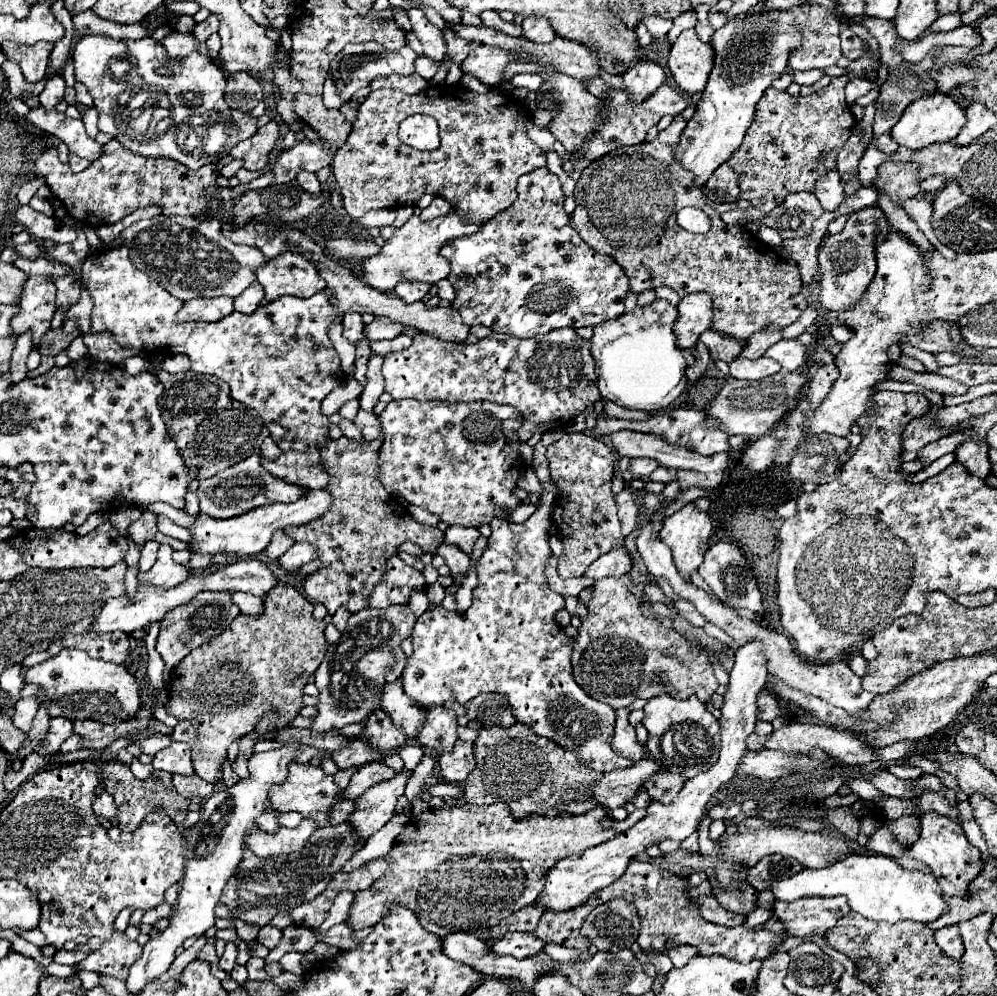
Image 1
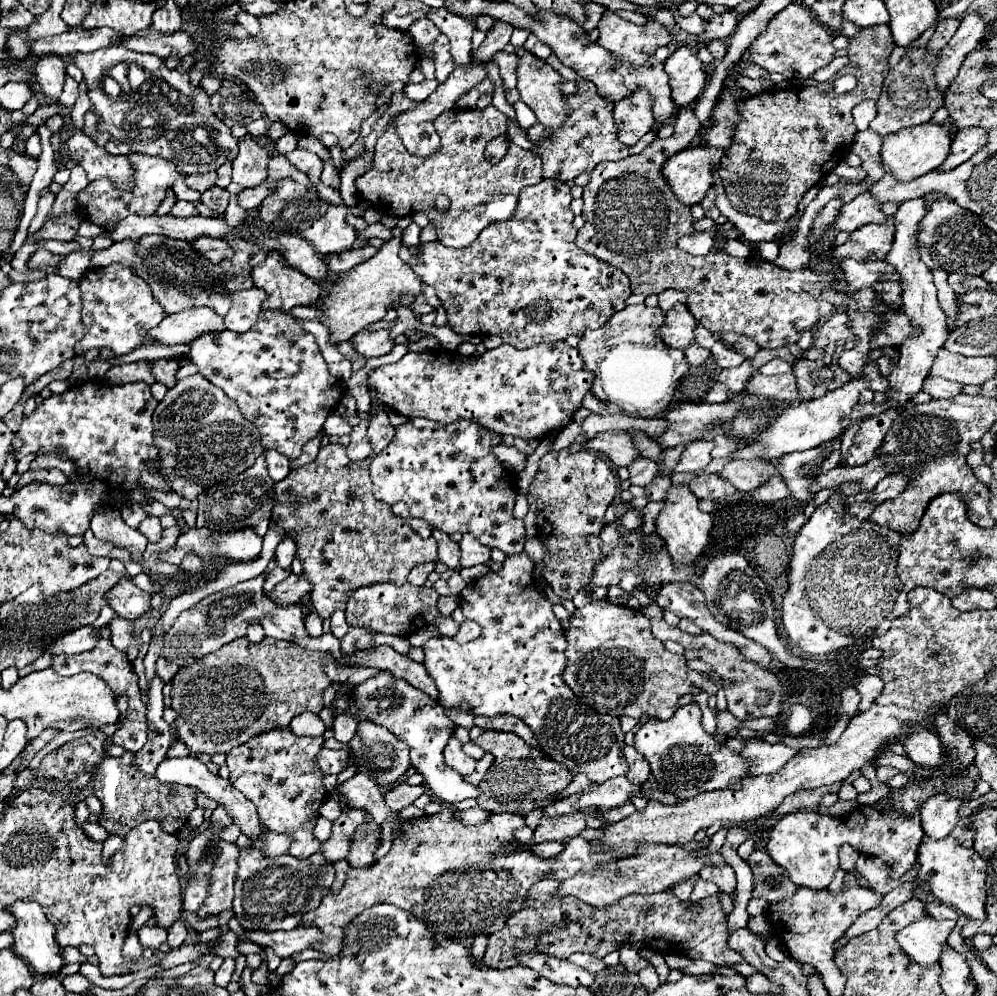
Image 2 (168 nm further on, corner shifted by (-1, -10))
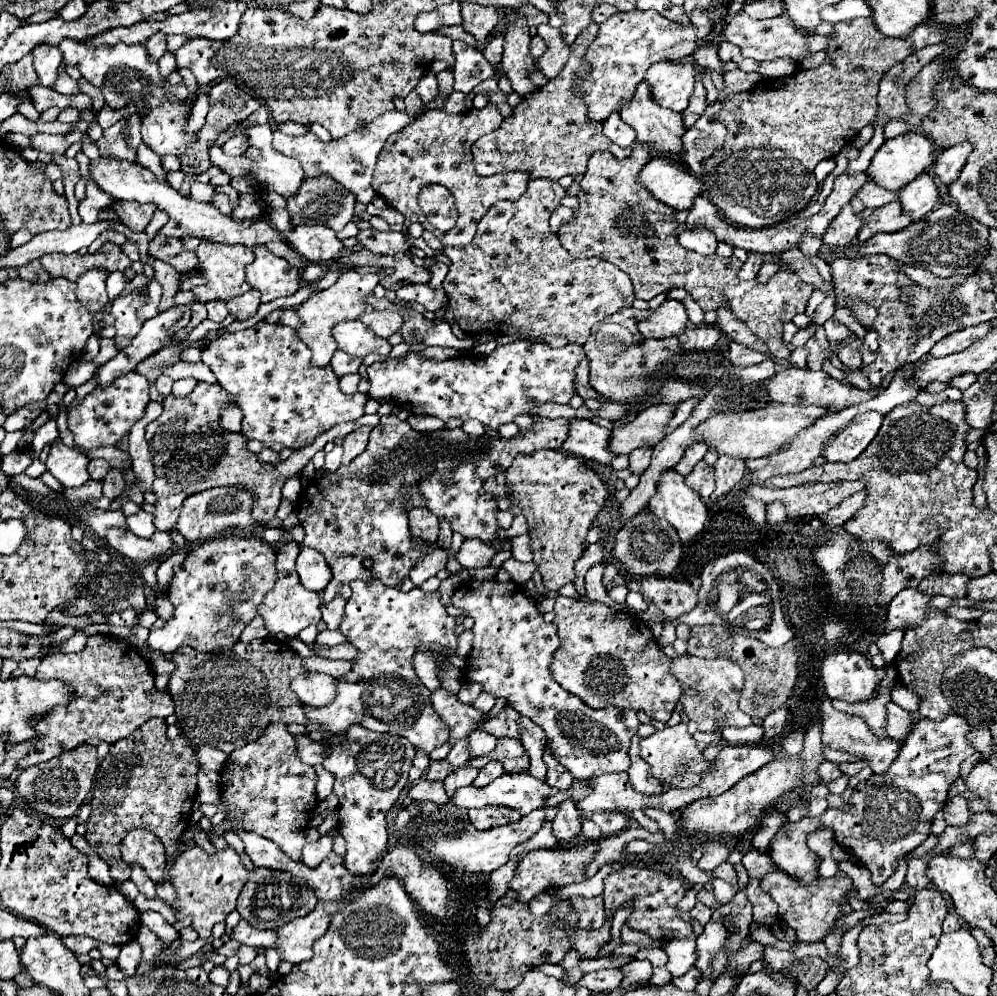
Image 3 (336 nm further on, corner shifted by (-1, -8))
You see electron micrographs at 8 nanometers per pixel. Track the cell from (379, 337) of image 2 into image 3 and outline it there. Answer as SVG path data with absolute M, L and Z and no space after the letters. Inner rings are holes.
M350 320L350 322L340 322L332 328L332 336L338 344L338 350L344 350L350 356L364 358L368 354L390 354L392 346L388 344L386 338L376 336L366 324L360 320Z

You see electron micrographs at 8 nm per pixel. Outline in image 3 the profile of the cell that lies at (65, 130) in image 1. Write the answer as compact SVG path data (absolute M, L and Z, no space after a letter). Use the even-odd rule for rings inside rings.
M98 158L94 162L90 162L90 172L92 172L92 178L94 182L108 194L112 194L116 200L134 200L134 202L140 202L140 204L156 204L158 210L166 212L170 216L170 222L162 228L158 234L162 236L170 236L170 238L186 238L186 236L192 236L192 238L202 238L202 240L208 240L208 242L226 242L226 244L244 244L248 248L260 244L260 246L266 246L272 254L284 258L292 268L302 268L302 256L296 254L296 250L292 250L282 234L278 230L274 230L268 222L254 222L250 228L244 228L240 220L232 220L230 216L224 216L220 214L212 204L202 204L202 202L194 202L192 198L184 198L182 194L178 194L168 182L160 182L148 168L144 168L142 164L130 164L130 162L120 162L120 160L108 160L108 158Z

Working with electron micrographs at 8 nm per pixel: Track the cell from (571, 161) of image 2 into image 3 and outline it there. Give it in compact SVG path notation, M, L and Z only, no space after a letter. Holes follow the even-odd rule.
M592 22L586 30L578 34L570 46L570 56L562 72L550 80L546 86L538 88L536 94L522 98L518 106L512 108L512 116L504 118L498 130L478 138L472 146L474 168L480 176L494 176L508 170L528 172L530 178L560 180L562 176L584 174L588 158L596 150L606 150L610 140L602 134L600 122L590 122L586 118L586 106L580 94L572 94L572 74L582 70L582 56L586 48L598 34L598 24Z

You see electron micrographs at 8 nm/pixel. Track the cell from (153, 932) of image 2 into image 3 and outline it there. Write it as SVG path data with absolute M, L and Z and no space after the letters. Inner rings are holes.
M132 940L132 942L128 942L128 944L122 946L116 964L118 964L118 968L122 970L122 974L124 974L126 978L130 978L130 976L136 974L136 968L138 968L140 962L142 962L140 952L142 952L142 948L140 948L140 944L138 944L136 940Z

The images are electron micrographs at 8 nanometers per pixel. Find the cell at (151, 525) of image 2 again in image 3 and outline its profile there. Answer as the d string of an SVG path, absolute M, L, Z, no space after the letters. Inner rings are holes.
M138 510L136 514L128 516L126 524L128 524L128 530L140 538L150 538L156 532L154 522L152 522L152 514L148 514L144 510Z

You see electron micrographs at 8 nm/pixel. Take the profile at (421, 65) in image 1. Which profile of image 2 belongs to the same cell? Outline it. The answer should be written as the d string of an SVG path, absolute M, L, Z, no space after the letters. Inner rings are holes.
M424 80L424 82L420 82L420 84L406 84L406 86L404 86L404 92L406 92L406 96L408 96L410 100L422 102L422 100L426 100L426 98L436 90L436 86L438 86L436 80Z

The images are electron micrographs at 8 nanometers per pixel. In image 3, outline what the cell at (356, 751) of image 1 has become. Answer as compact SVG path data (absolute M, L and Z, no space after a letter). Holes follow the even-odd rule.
M296 734L294 738L296 738L296 752L298 752L298 758L300 758L304 764L310 764L310 766L322 764L326 748L324 748L320 742L310 740L306 734Z

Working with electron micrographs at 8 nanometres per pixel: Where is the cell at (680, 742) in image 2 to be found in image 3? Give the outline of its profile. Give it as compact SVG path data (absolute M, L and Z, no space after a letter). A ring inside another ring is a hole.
M680 722L678 726L666 726L660 732L654 732L648 738L640 740L640 758L650 764L650 774L658 778L662 784L670 788L690 788L696 786L702 778L702 772L708 768L708 762L702 758L702 746L688 734L686 724Z

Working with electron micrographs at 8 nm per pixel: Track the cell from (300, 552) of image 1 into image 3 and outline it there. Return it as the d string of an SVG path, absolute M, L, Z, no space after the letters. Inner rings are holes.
M234 534L196 546L186 560L174 568L174 578L168 584L166 596L176 608L174 618L168 620L162 630L152 630L146 644L164 654L190 644L190 640L196 640L198 652L216 652L234 646L244 626L256 616L256 608L264 594L276 582L274 551L261 538Z

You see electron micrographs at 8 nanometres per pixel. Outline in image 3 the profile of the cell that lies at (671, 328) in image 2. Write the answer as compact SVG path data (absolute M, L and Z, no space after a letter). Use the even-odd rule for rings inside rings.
M664 300L652 314L644 320L638 322L638 330L644 338L668 338L676 336L686 328L688 316L678 300Z

